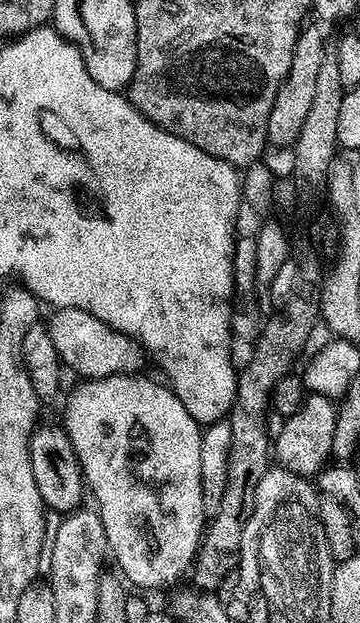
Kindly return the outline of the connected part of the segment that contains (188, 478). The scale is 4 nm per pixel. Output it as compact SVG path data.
M135 372L79 381L79 386L71 392L70 399L66 402L64 429L72 440L72 448L76 448L76 456L82 465L82 477L85 485L88 487L89 493L91 490L95 500L98 501L96 509L104 524L109 553L112 558L118 561L119 568L117 567L117 569L121 571L125 581L131 587L147 592L146 590L162 590L165 586L180 581L185 574L187 577L188 571L195 565L198 557L198 543L202 540L208 515L202 503L202 489L200 488L200 440L202 439L200 424L191 416L188 408L184 408L184 404L180 404L180 400L174 395L169 385L162 383L161 386L160 383L153 382L150 378L141 378L142 376L141 373Z

